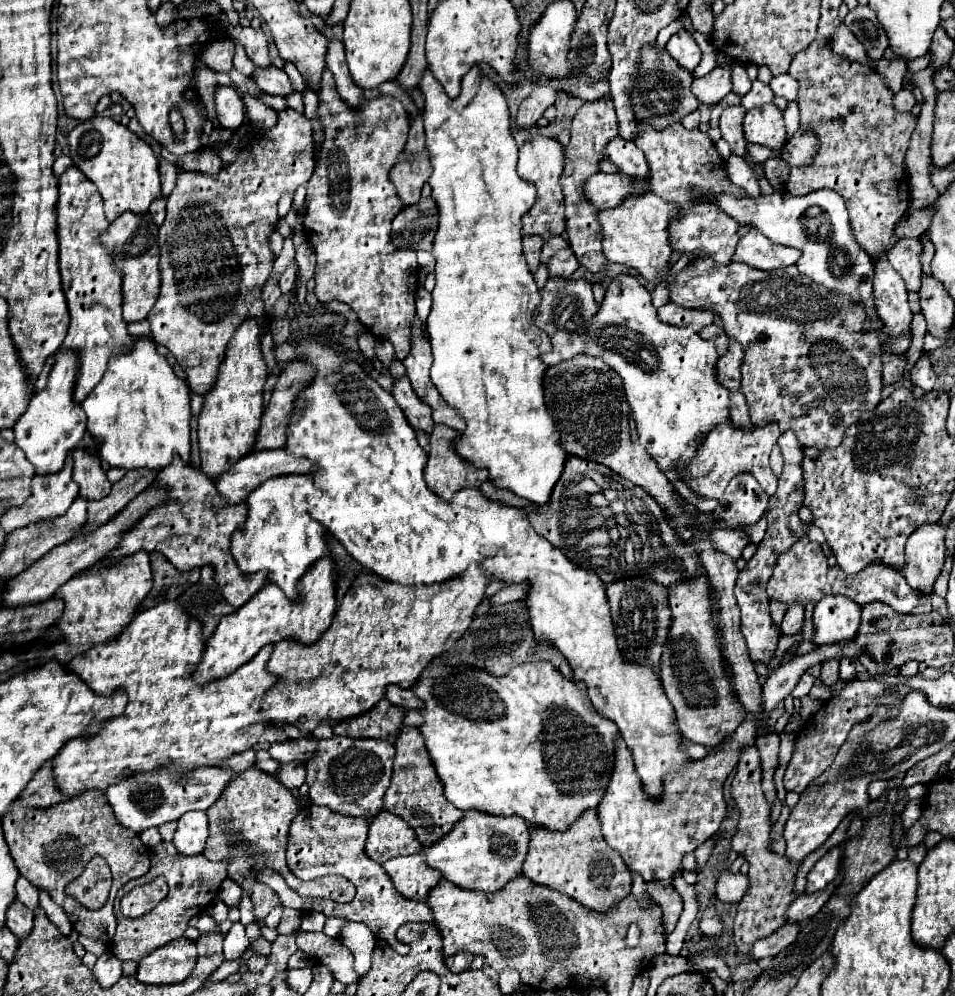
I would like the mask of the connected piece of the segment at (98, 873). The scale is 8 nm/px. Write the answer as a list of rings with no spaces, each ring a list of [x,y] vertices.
[[[91,857],[87,869],[83,869],[83,873],[75,881],[71,881],[71,885],[67,885],[65,893],[69,897],[75,897],[87,909],[97,909],[105,903],[109,889],[111,871],[107,861],[103,861],[103,857]]]

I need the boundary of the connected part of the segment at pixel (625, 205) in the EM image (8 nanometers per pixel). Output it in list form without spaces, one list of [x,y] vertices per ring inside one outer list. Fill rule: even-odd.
[[[641,177],[635,179],[633,187],[639,191],[625,197],[621,205],[597,213],[597,221],[603,233],[603,253],[609,261],[633,267],[645,279],[655,279],[657,275],[669,271],[667,263],[671,259],[671,247],[667,241],[667,223],[671,221],[671,217],[675,217],[677,207],[645,191]]]

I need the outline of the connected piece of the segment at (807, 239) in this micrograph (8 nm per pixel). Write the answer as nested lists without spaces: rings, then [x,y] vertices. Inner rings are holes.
[[[821,189],[807,193],[803,197],[793,197],[789,193],[773,193],[771,197],[759,197],[753,201],[751,197],[735,199],[729,195],[721,195],[717,199],[719,207],[739,221],[739,225],[753,225],[761,233],[765,233],[771,241],[787,247],[799,249],[801,261],[797,261],[797,269],[801,275],[809,277],[813,283],[823,285],[827,291],[837,295],[847,295],[855,305],[863,305],[867,321],[863,323],[863,331],[877,333],[883,347],[889,345],[889,335],[883,329],[883,321],[877,315],[875,309],[875,297],[873,297],[873,263],[871,257],[861,249],[861,245],[855,241],[855,235],[849,227],[849,217],[845,209],[843,197],[839,193]],[[817,207],[817,217],[811,217],[811,211]],[[833,251],[833,265],[829,265],[829,257]]]

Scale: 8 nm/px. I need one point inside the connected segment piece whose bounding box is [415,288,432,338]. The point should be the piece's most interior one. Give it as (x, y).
(423, 302)

